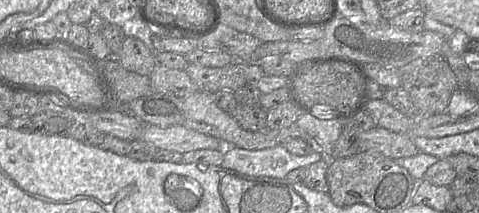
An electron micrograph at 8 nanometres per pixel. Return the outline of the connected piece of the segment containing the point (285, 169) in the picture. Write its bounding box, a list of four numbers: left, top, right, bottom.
[222,145,323,179]

